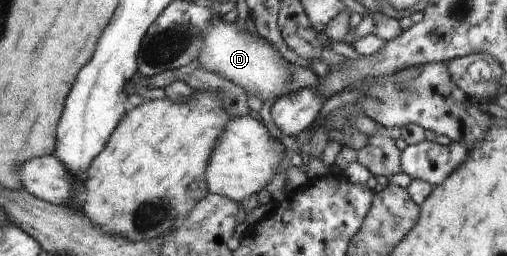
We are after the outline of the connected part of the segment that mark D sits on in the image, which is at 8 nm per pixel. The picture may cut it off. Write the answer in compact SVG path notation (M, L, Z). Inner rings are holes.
M219 18L219 21L207 32L205 35L205 47L199 52L199 56L195 59L193 64L202 63L204 69L212 70L226 77L239 87L244 87L245 91L255 92L260 94L261 100L279 99L292 91L289 90L289 76L290 71L287 67L290 63L285 61L281 54L261 37L254 38L250 34L244 34L237 28L236 22L228 24Z

